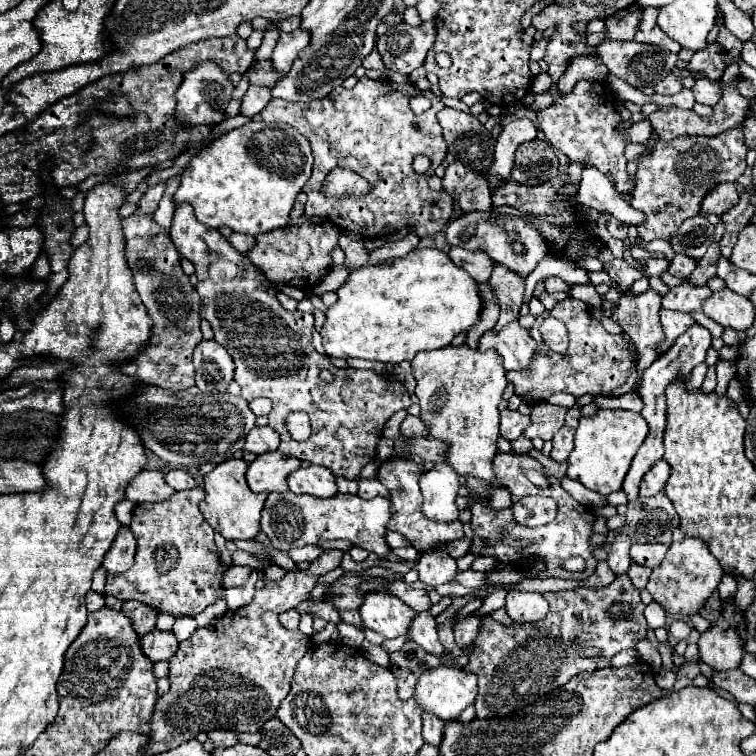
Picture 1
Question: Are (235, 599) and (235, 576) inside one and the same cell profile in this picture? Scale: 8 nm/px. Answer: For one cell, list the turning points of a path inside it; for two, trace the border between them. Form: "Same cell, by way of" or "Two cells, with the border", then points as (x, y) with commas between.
Two cells, with the border (223, 588), (241, 587), (248, 580), (248, 577), (251, 575), (251, 572), (253, 571)

